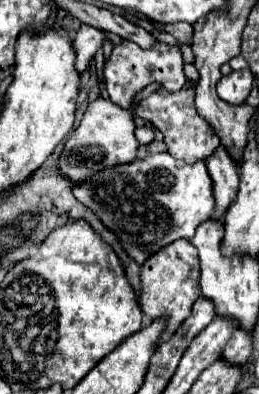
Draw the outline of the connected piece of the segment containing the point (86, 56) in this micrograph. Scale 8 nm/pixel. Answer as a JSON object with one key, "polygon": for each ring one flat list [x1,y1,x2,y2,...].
{"polygon":[[82,24,80,30,76,32,76,38,74,38,74,52,76,52,76,72,82,76,90,64,90,60,94,58,96,50,104,44,106,36,102,30,98,28,92,28,88,24]]}

